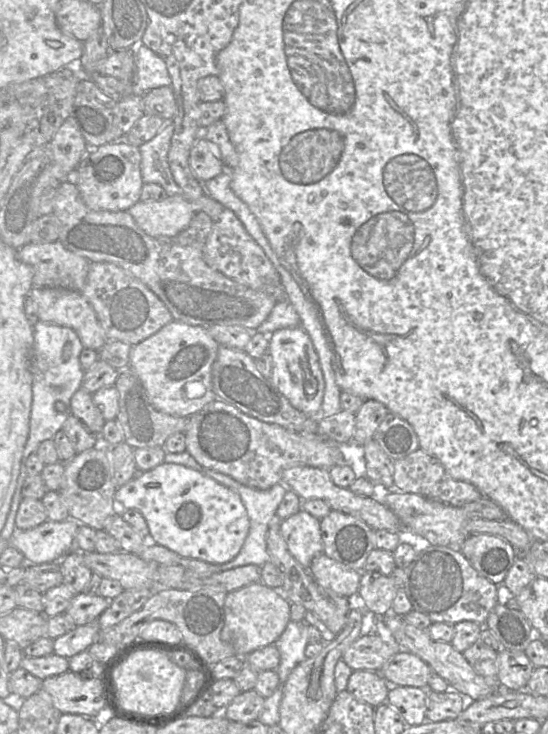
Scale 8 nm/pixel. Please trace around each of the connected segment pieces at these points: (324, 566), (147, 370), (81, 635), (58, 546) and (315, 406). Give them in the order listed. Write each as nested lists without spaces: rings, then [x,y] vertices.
[[[321,553],[312,560],[309,572],[319,588],[332,590],[348,599],[356,599],[362,571],[348,568]]]
[[[172,320],[131,347],[129,368],[140,379],[156,410],[173,416],[190,417],[216,399],[212,386],[212,365],[219,346],[206,328]]]
[[[98,620],[76,626],[68,633],[54,639],[54,654],[69,659],[82,651],[87,651],[98,639],[99,633]]]
[[[68,519],[62,522],[47,520],[29,530],[18,530],[15,526],[9,546],[24,555],[26,564],[60,562],[74,548],[79,524]]]
[[[300,326],[274,331],[269,336],[267,352],[272,359],[271,383],[297,410],[310,417],[318,417],[324,396],[325,381],[309,335]]]

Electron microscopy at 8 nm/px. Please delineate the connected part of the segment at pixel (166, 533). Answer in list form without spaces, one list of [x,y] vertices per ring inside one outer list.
[[[162,463],[136,479],[118,487],[114,499],[127,509],[137,509],[144,516],[152,540],[183,558],[223,564],[233,560],[240,552],[248,535],[250,521],[240,496],[216,480],[197,470],[175,463]]]

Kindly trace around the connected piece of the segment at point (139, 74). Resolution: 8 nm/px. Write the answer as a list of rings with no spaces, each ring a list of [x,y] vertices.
[[[142,43],[135,47],[135,62],[133,94],[142,96],[152,89],[171,86],[165,61]]]

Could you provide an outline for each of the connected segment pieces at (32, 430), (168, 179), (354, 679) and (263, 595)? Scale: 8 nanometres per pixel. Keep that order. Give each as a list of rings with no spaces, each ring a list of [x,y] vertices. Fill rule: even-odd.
[[[39,321],[33,326],[33,331],[33,382],[29,434],[22,455],[16,489],[11,502],[10,509],[12,509],[12,511],[18,511],[23,499],[21,490],[28,476],[26,470],[27,458],[36,451],[40,443],[53,439],[54,435],[62,429],[66,419],[72,415],[70,400],[73,394],[81,388],[85,373],[79,360],[80,353],[84,347],[74,330],[68,327]],[[58,401],[65,403],[67,406],[65,412],[55,410],[55,403]]]
[[[171,120],[165,121],[164,127],[154,138],[138,147],[141,154],[141,175],[144,183],[156,183],[167,195],[176,195],[182,191],[173,179],[168,162],[174,124]]]
[[[356,670],[348,679],[347,691],[358,701],[378,707],[387,703],[391,685],[378,671]]]
[[[261,581],[227,593],[224,602],[222,641],[230,644],[236,655],[245,658],[253,651],[273,644],[284,632],[290,620],[291,603],[279,591]]]

